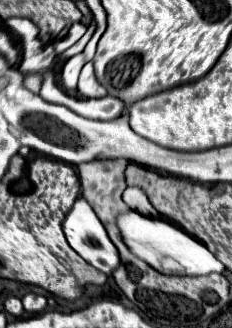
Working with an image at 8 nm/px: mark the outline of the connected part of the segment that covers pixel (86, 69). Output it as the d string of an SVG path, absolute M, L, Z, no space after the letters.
M86 63L82 67L82 73L80 73L80 79L78 79L78 91L84 95L84 97L104 97L106 95L106 89L96 81L94 77L94 69L92 69L92 63Z

